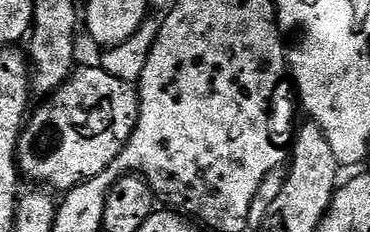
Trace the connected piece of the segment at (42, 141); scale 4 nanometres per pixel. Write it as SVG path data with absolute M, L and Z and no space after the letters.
M98 65L80 66L71 76L42 100L39 108L30 112L19 138L19 170L32 179L32 184L44 188L56 187L59 193L66 193L80 183L97 177L106 167L111 167L121 149L129 141L135 123L139 120L139 93L124 79L113 77Z

